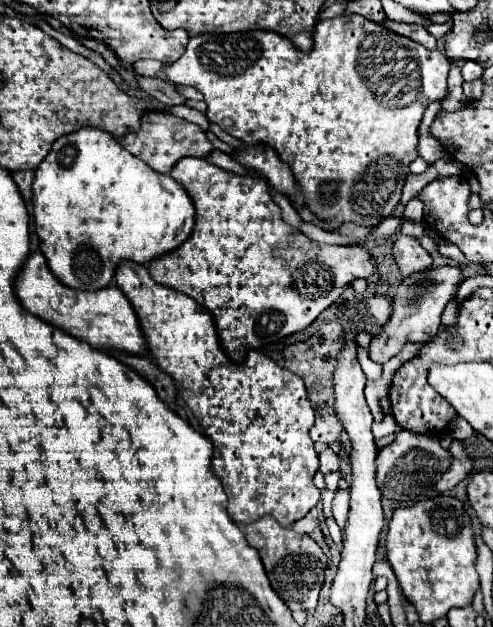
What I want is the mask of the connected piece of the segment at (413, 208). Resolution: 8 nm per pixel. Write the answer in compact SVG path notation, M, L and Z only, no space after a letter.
M418 197L410 199L408 205L406 205L406 211L404 211L404 219L408 219L408 221L422 221L422 209L424 209L424 203Z

